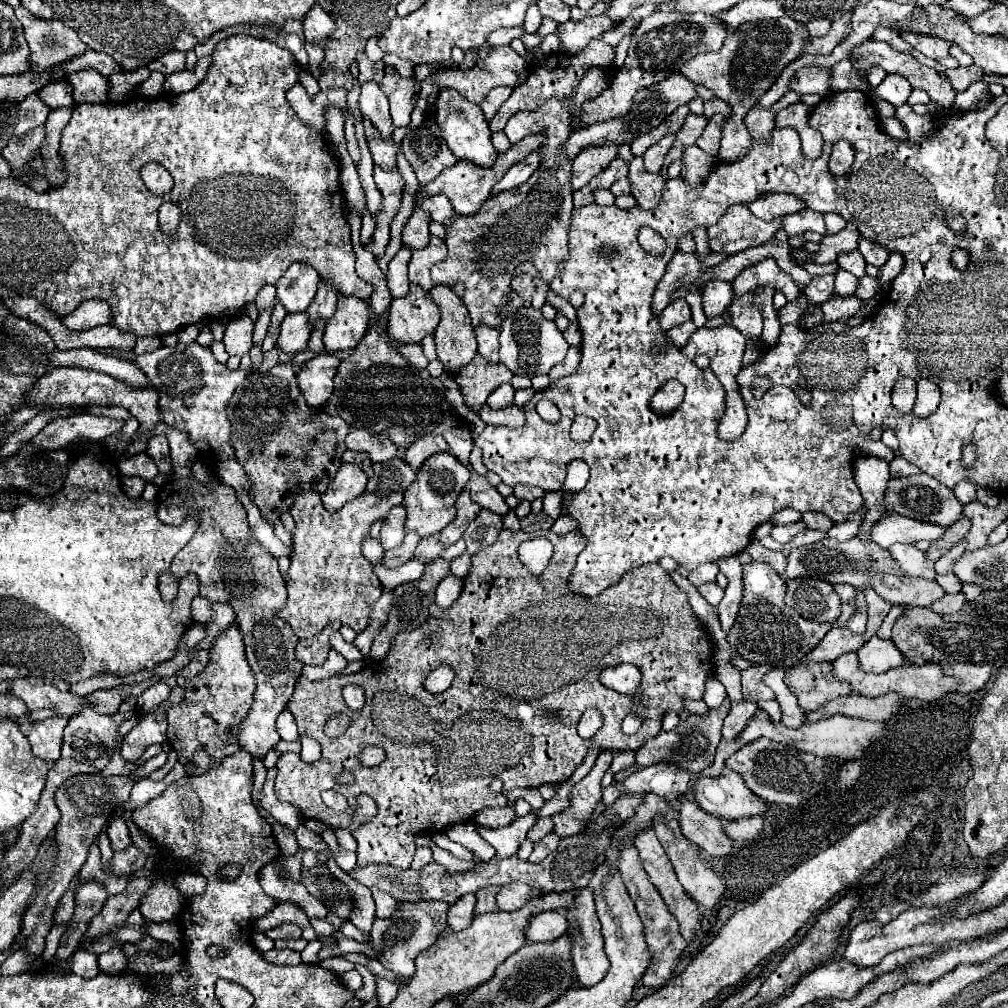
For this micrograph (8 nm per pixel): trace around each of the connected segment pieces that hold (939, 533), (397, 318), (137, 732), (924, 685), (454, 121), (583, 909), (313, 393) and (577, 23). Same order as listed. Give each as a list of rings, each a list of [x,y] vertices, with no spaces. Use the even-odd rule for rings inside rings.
[[[901,514],[883,516],[871,530],[871,538],[881,548],[889,548],[895,542],[915,544],[919,540],[937,542],[945,534],[945,526],[935,526],[931,522],[919,522]]]
[[[411,284],[409,294],[393,298],[387,322],[387,334],[397,342],[421,342],[427,334],[433,334],[439,324],[439,308],[431,300],[431,294],[421,286]]]
[[[175,686],[167,702],[163,702],[157,708],[145,713],[141,717],[139,724],[123,740],[123,746],[121,746],[123,760],[137,762],[143,756],[143,752],[147,750],[147,746],[163,744],[165,742],[165,732],[167,732],[166,708],[181,702],[183,692],[185,692],[183,688]]]
[[[849,652],[849,654],[843,654],[839,656],[837,660],[831,662],[833,664],[833,674],[835,678],[839,678],[841,682],[847,682],[851,684],[851,688],[863,696],[881,696],[881,694],[887,694],[887,692],[897,692],[899,696],[903,698],[917,698],[917,700],[937,700],[941,698],[945,692],[953,692],[957,688],[957,680],[951,678],[951,676],[945,676],[941,666],[937,664],[925,664],[925,666],[913,666],[913,664],[907,664],[907,666],[899,666],[899,668],[893,668],[893,670],[887,670],[883,674],[865,674],[859,664],[857,664],[857,654],[855,652]]]
[[[441,90],[439,98],[437,98],[437,104],[435,104],[435,120],[441,128],[441,134],[445,138],[445,142],[449,144],[451,152],[461,158],[461,160],[469,160],[481,168],[489,168],[495,158],[497,158],[497,152],[491,144],[491,132],[489,132],[489,124],[483,116],[483,110],[481,106],[473,104],[473,102],[467,102],[457,90]]]
[[[581,888],[575,892],[575,906],[571,906],[569,910],[569,924],[571,924],[571,940],[573,940],[573,966],[577,972],[577,980],[583,986],[591,986],[601,982],[601,978],[605,976],[607,968],[609,968],[609,960],[603,952],[603,936],[601,936],[601,924],[599,918],[595,914],[595,904],[593,904],[593,890]]]
[[[319,354],[305,364],[305,368],[297,374],[299,388],[309,406],[321,408],[333,394],[335,374],[339,368],[339,358],[333,354]]]
[[[585,16],[583,20],[569,20],[565,24],[559,26],[559,38],[563,44],[563,50],[569,54],[577,54],[579,50],[583,50],[591,40],[599,38],[605,32],[615,30],[617,26],[621,26],[621,22],[613,22],[611,18],[603,16]]]

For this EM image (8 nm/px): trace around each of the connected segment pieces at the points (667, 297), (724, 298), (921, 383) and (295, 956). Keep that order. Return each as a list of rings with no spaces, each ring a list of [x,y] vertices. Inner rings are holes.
[[[681,250],[675,252],[675,256],[671,258],[665,276],[661,278],[655,296],[653,296],[653,312],[659,316],[665,306],[671,302],[671,294],[679,288],[687,288],[693,282],[699,282],[699,278],[703,278],[707,272],[707,268],[695,258],[695,254],[685,254]]]
[[[711,280],[703,288],[703,306],[705,306],[705,316],[713,318],[721,312],[725,312],[727,304],[733,300],[733,286],[729,282],[721,280]]]
[[[919,378],[917,380],[917,400],[913,406],[913,414],[917,416],[929,416],[937,410],[939,404],[939,386],[935,380]]]
[[[273,948],[263,954],[263,958],[277,966],[297,966],[297,964],[301,964],[301,954],[287,948],[281,950]]]

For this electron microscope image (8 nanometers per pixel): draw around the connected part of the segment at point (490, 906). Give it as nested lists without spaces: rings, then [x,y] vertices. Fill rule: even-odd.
[[[485,886],[477,890],[477,904],[475,904],[475,914],[485,914],[485,912],[497,912],[497,902],[495,896],[499,892],[499,886]]]

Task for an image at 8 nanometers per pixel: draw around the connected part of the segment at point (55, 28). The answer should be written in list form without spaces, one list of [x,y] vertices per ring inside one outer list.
[[[29,12],[19,14],[19,20],[25,26],[25,38],[31,46],[31,68],[37,72],[87,52],[85,42],[63,22],[41,20]]]

